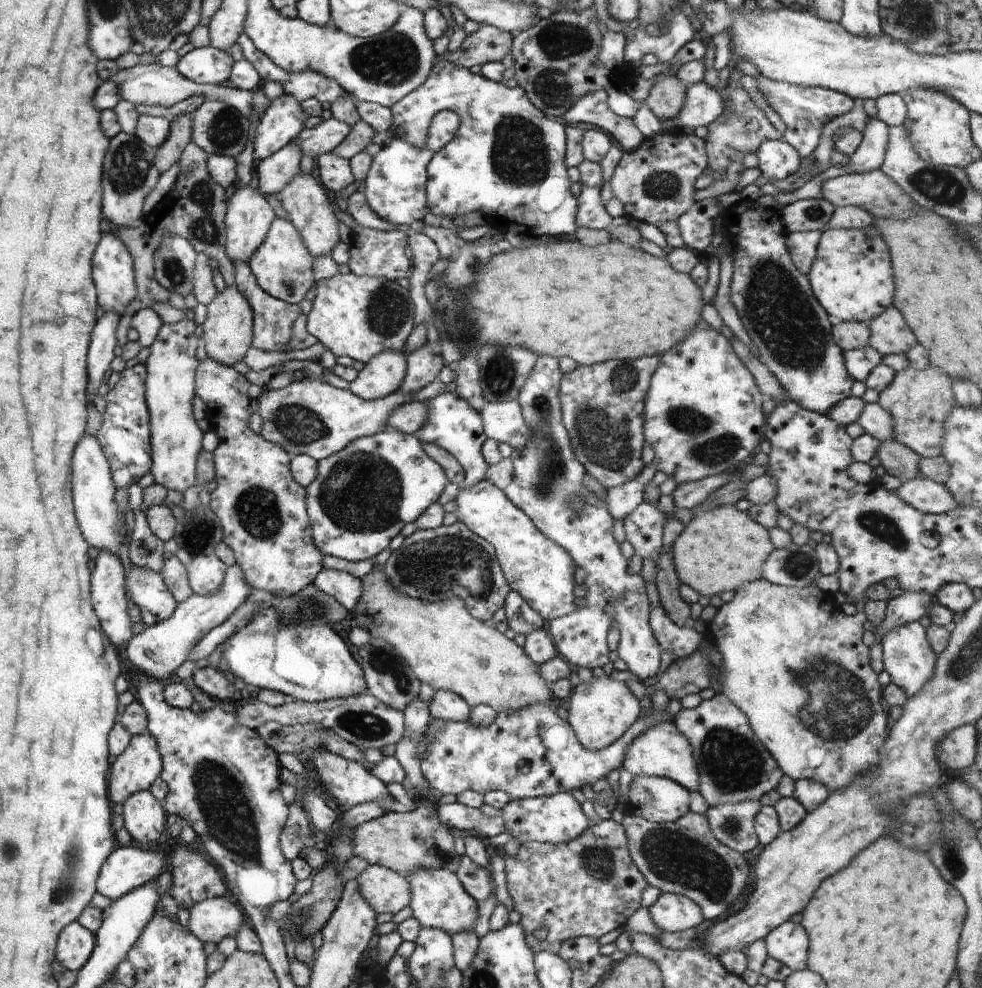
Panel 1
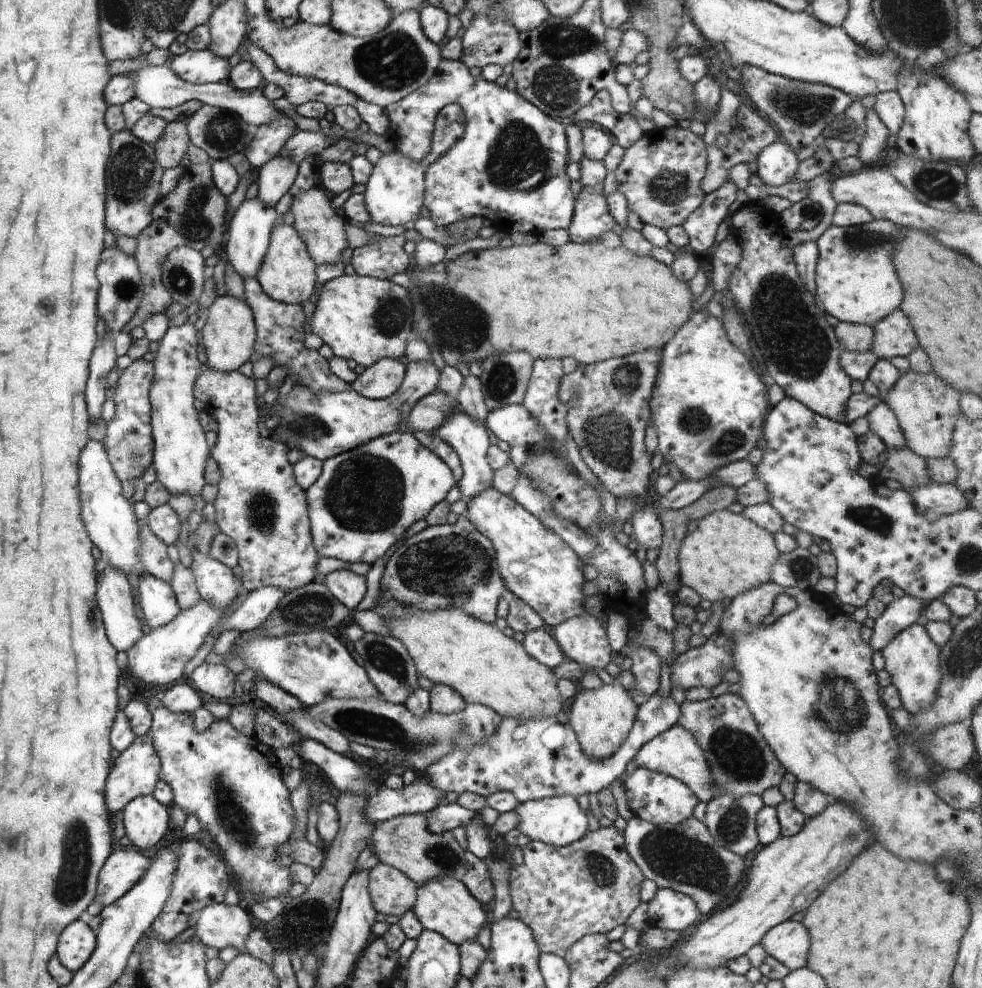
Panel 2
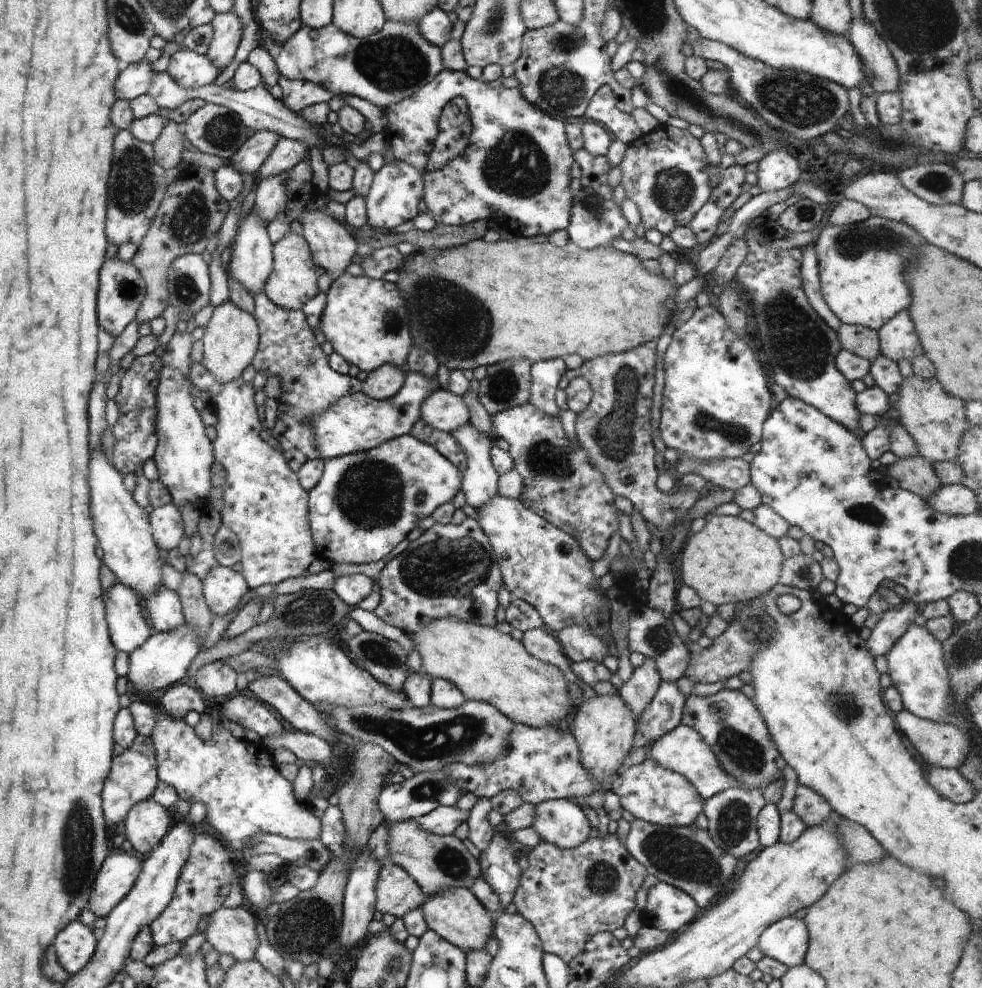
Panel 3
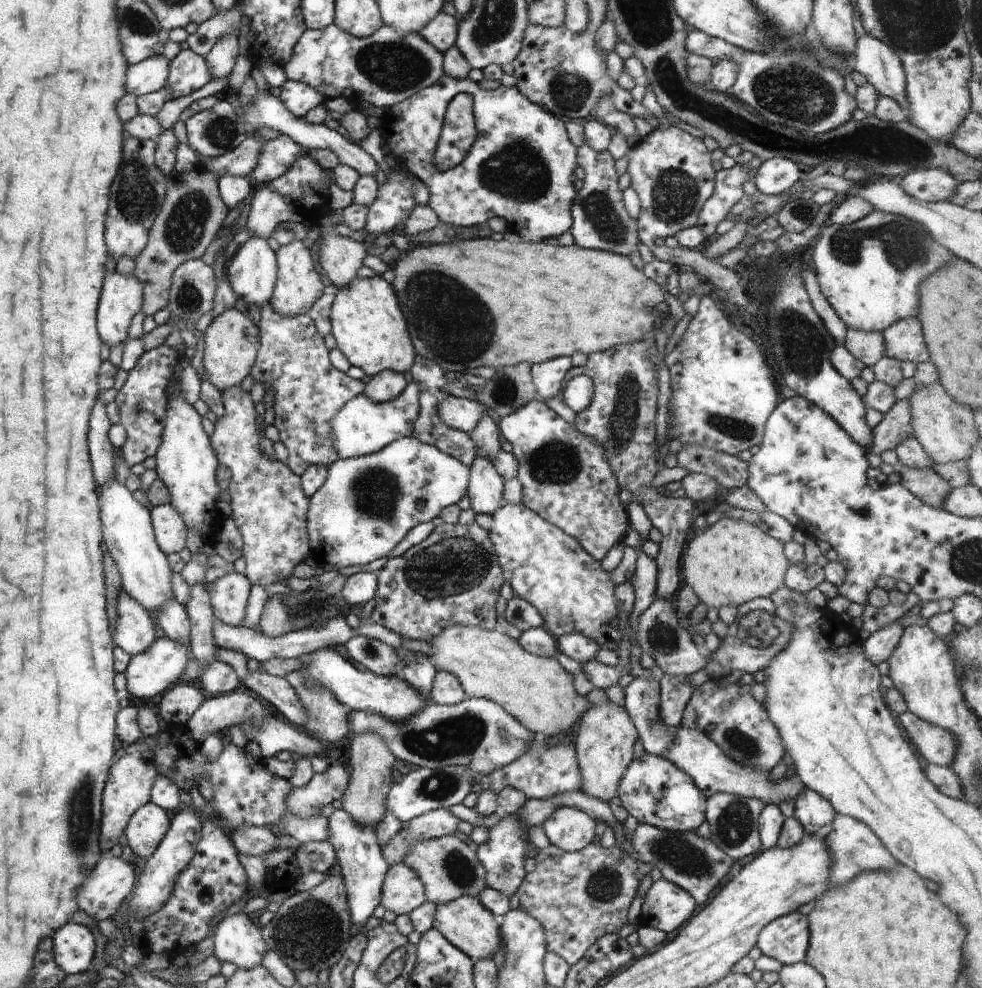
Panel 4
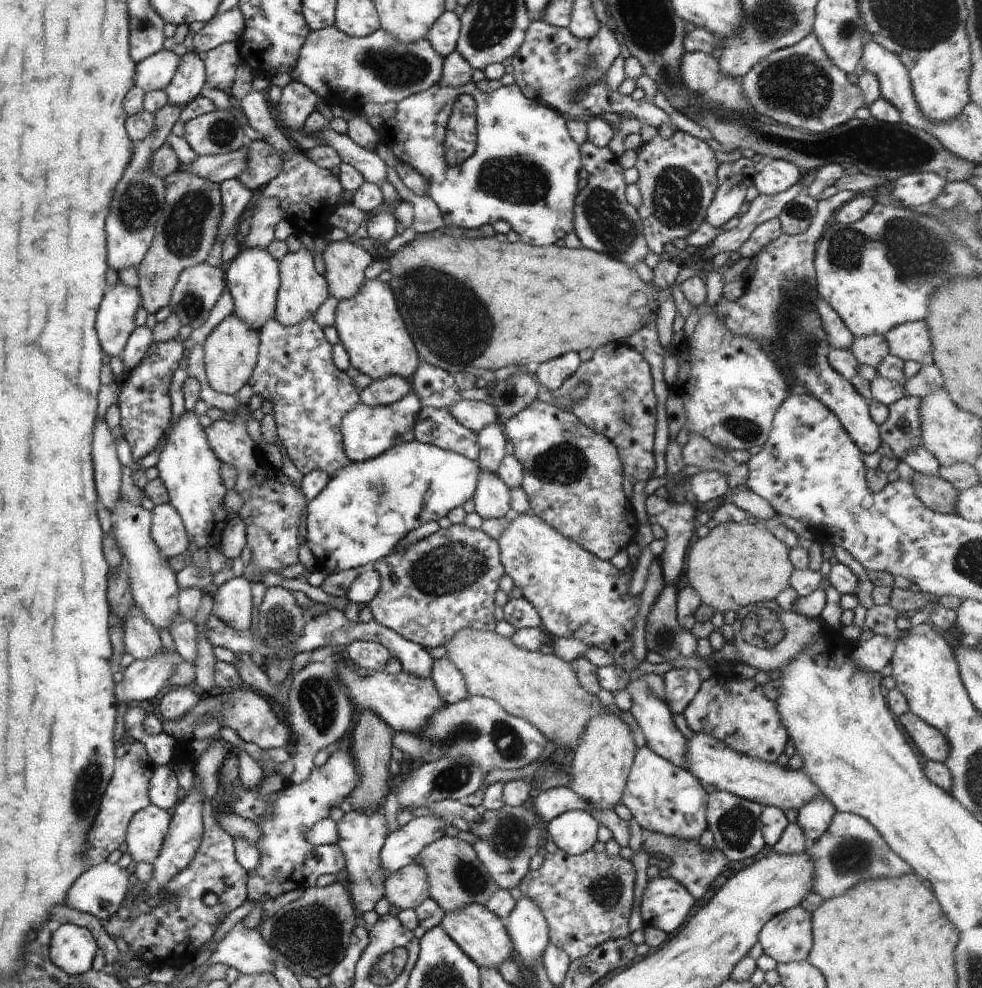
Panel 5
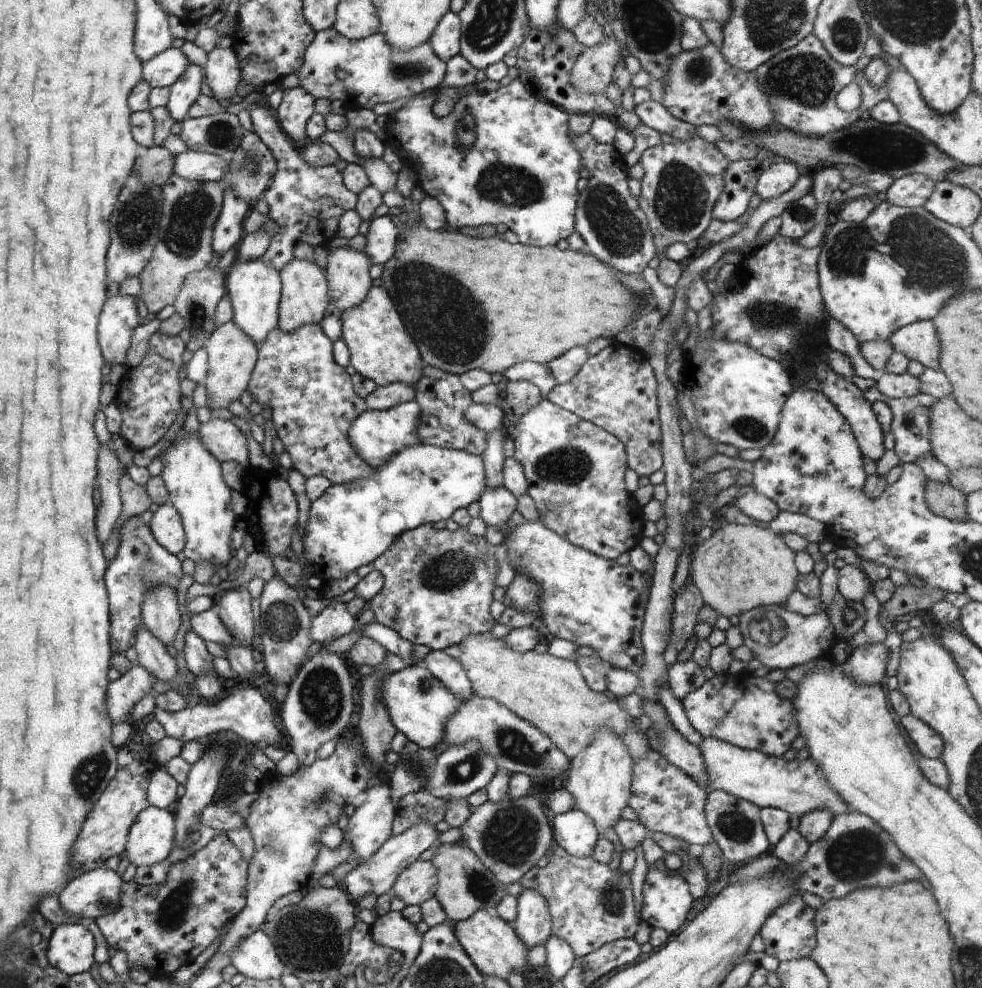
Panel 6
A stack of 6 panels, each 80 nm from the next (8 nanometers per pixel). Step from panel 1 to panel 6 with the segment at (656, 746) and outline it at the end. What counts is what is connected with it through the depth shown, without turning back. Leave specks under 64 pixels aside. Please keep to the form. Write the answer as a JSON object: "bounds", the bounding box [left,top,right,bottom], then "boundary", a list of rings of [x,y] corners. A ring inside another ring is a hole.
{"bounds":[698,737,852,844],"boundary":[[[706,737],[698,748],[707,766],[709,790],[723,790],[759,806],[760,820],[771,844],[776,844],[791,829],[789,814],[802,818],[812,811],[824,809],[833,815],[852,811],[830,786],[814,759],[787,761],[781,755],[770,756],[762,751],[743,749],[714,737]]]}

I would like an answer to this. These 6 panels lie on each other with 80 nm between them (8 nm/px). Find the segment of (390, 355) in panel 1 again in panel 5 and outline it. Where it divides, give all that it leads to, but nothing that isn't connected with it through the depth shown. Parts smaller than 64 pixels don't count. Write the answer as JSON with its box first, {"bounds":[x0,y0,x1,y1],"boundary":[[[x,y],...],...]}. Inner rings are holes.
{"bounds":[360,375,412,407],"boundary":[[[398,375],[375,380],[360,393],[360,402],[371,407],[383,407],[398,402],[412,390],[411,383]]]}

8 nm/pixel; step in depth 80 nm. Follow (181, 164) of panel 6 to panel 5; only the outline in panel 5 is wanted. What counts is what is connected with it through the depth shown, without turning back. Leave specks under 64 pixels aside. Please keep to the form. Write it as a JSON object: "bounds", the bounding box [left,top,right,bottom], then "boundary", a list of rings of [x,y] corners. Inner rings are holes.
{"bounds":[180,146,247,184],"boundary":[[[247,146],[227,155],[198,155],[190,164],[180,164],[180,170],[220,184],[237,178],[244,170],[246,155]]]}

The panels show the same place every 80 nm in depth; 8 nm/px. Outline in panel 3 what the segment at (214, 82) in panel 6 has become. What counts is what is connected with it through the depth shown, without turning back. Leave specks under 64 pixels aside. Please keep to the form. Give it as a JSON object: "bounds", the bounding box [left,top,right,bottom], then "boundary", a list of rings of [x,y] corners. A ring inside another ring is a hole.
{"bounds":[206,8,243,72],"boundary":[[[233,8],[227,13],[215,14],[210,24],[213,26],[213,39],[206,56],[222,72],[234,60],[243,35],[242,25]]]}

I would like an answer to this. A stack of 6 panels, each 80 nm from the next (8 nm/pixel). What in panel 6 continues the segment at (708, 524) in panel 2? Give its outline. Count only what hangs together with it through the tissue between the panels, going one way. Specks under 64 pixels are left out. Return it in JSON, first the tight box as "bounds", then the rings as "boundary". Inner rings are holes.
{"bounds":[691,521,799,616],"boundary":[[[748,521],[746,524],[742,523],[728,523],[724,524],[722,528],[713,532],[710,538],[702,540],[702,542],[695,542],[693,544],[694,552],[692,552],[692,564],[691,564],[691,575],[693,583],[700,590],[702,598],[706,605],[711,606],[716,612],[719,612],[721,616],[740,616],[743,612],[755,609],[756,607],[767,605],[767,604],[779,604],[784,606],[784,602],[787,598],[797,590],[796,581],[799,575],[795,565],[795,553],[786,546],[784,539],[772,530],[768,526],[758,524],[753,521]]]}

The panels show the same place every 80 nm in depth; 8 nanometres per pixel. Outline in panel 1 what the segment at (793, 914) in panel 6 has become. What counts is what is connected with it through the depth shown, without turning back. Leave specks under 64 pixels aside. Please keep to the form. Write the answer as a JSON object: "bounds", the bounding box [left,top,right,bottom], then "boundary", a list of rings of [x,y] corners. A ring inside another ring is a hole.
{"bounds":[764,922,809,971],"boundary":[[[783,922],[764,939],[768,956],[779,960],[792,971],[807,968],[809,938],[801,923]]]}

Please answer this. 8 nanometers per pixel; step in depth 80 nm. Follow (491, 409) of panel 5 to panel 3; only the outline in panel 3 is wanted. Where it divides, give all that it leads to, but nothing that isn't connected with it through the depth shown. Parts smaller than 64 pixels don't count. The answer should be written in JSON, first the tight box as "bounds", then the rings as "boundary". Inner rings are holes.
{"bounds":[421,388,469,433],"boundary":[[[438,388],[423,401],[421,417],[432,428],[452,433],[469,423],[469,410],[462,396]]]}

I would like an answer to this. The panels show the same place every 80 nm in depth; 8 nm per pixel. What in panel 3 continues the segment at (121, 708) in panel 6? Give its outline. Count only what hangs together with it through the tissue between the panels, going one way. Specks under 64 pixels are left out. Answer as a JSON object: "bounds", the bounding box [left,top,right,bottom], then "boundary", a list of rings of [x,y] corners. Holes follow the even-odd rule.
{"bounds":[127,622,199,694],"boundary":[[[187,622],[176,630],[153,634],[142,646],[129,654],[127,680],[130,680],[136,690],[144,692],[144,694],[164,690],[176,682],[180,683],[186,676],[192,660],[199,652],[197,635]]]}

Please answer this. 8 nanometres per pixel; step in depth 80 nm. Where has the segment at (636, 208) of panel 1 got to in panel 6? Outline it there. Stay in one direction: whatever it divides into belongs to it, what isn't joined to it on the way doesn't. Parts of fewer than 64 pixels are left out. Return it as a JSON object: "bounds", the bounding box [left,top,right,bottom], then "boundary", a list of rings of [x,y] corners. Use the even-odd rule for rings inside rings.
{"bounds":[637,137,731,288],"boundary":[[[702,137],[649,147],[640,158],[644,176],[637,201],[649,220],[656,256],[660,259],[657,276],[664,286],[674,288],[683,273],[682,265],[662,255],[663,250],[672,243],[702,238],[713,219],[715,202],[724,190],[723,176],[731,160],[714,143],[706,142]]]}

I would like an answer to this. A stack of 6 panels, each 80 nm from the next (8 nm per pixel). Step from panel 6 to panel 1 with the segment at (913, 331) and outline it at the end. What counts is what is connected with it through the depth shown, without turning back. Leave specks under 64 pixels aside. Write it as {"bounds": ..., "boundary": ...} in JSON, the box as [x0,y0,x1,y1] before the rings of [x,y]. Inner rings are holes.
{"bounds":[868,306,917,356],"boundary":[[[894,306],[872,319],[868,326],[871,330],[869,346],[882,356],[907,354],[917,344],[917,338],[902,318],[902,313]]]}

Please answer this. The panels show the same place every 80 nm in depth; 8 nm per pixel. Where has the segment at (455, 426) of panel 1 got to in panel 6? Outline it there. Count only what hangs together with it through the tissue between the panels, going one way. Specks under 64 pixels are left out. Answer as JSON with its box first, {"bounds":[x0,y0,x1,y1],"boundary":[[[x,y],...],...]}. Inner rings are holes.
{"bounds":[478,488,517,538],"boundary":[[[486,488],[478,500],[481,508],[481,519],[492,528],[502,530],[504,538],[508,537],[513,528],[508,526],[508,520],[517,510],[517,498],[504,488]]]}

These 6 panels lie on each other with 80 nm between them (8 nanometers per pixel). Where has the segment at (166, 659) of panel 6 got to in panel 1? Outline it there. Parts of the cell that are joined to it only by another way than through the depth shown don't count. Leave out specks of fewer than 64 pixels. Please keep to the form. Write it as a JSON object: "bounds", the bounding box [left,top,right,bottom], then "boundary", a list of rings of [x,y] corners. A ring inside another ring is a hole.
{"bounds":[92,551,134,649],"boundary":[[[95,551],[94,570],[92,570],[92,606],[96,606],[96,614],[104,626],[104,634],[111,638],[117,649],[125,648],[128,640],[134,637],[132,625],[134,623],[128,616],[128,600],[126,600],[127,578],[124,576],[124,567],[119,556],[108,551]]]}

